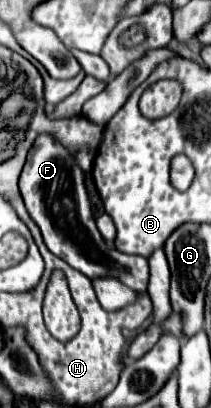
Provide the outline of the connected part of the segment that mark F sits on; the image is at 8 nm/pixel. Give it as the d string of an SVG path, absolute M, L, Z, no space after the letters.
M49 132L39 134L35 144L31 146L25 168L19 178L19 190L31 218L41 228L45 246L55 256L63 258L71 268L83 272L89 280L115 278L135 292L147 290L147 280L149 280L147 260L141 256L121 254L105 244L89 208L85 174L77 166L73 152L69 152L53 134Z

